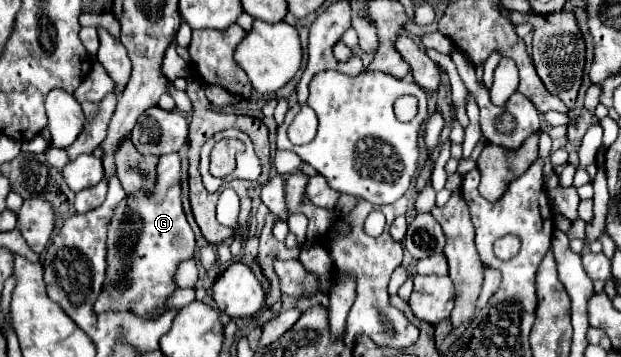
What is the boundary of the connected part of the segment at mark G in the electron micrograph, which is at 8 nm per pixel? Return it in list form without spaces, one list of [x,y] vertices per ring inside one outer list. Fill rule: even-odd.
[[[178,153],[160,157],[152,193],[138,191],[136,195],[126,195],[126,199],[114,207],[106,247],[106,281],[94,303],[94,311],[120,311],[134,313],[142,319],[158,319],[164,313],[166,299],[176,291],[174,273],[178,265],[196,253],[196,239],[180,203]],[[136,215],[140,215],[140,219],[134,219]]]

